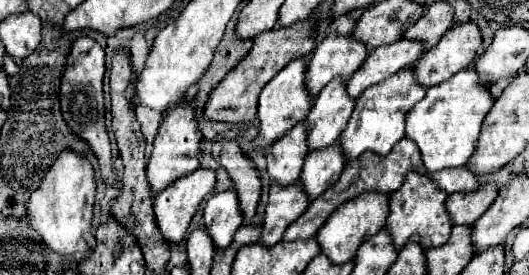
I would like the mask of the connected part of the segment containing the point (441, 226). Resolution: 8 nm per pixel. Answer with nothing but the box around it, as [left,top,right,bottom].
[387,172,453,250]

